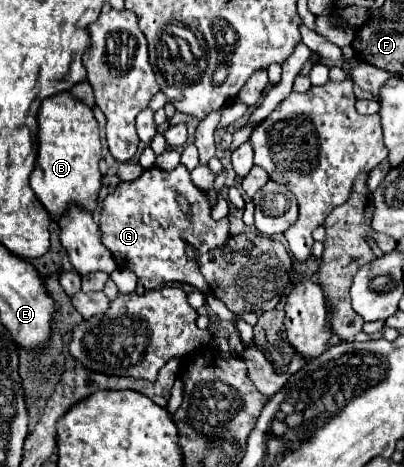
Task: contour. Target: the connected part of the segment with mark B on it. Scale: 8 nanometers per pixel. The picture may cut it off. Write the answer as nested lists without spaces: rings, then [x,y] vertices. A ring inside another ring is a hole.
[[[59,92],[41,104],[37,124],[37,160],[29,178],[33,192],[51,218],[63,216],[69,204],[81,204],[93,212],[101,190],[101,138],[93,110],[71,92]]]

